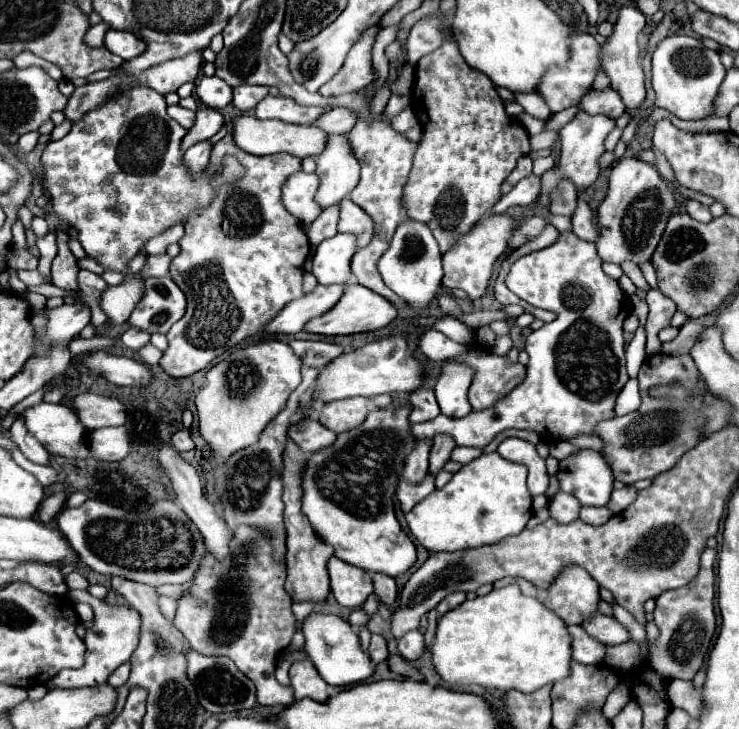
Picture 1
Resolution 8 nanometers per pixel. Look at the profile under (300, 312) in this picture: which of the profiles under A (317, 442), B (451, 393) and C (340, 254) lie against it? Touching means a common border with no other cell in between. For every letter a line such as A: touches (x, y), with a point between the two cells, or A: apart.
A: apart
B: apart
C: touches (332, 284)

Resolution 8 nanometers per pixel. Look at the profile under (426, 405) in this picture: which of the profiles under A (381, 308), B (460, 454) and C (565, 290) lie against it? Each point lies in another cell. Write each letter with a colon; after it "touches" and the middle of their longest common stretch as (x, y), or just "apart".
A: apart
B: apart
C: touches (426, 420)

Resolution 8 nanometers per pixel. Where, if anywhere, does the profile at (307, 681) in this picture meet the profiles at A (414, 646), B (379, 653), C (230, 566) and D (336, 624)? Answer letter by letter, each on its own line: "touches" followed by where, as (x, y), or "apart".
A: apart
B: apart
C: touches (293, 692)
D: touches (317, 671)

